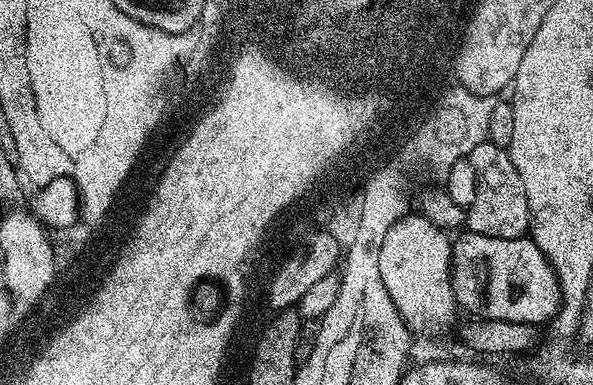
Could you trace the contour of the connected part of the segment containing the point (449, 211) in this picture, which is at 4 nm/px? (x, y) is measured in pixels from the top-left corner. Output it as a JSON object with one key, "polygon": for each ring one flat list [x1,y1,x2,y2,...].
{"polygon":[[453,88,442,93,437,107,425,115,420,130,404,141,399,157,390,167,383,167,370,176,373,189,367,190,365,197,360,198,360,227,349,244,359,245,359,241,379,241,382,244,389,227,409,210,427,216,444,231,462,228,466,212,461,205,453,203,450,195,439,185,439,178,445,176,462,156,468,156,475,146,486,140,489,118,497,101,496,96,479,96,465,88]]}

